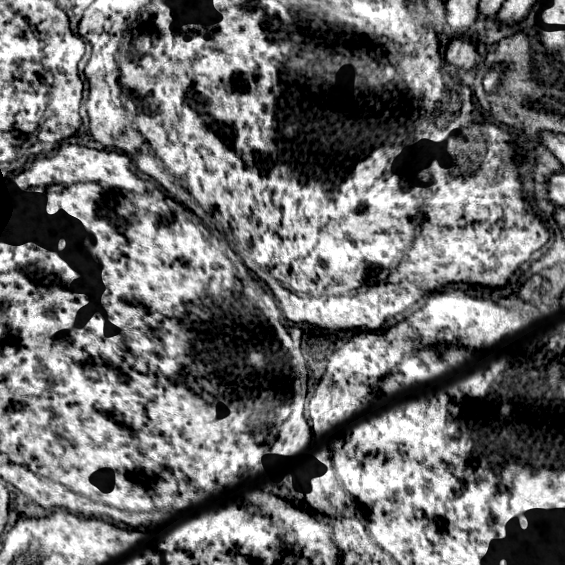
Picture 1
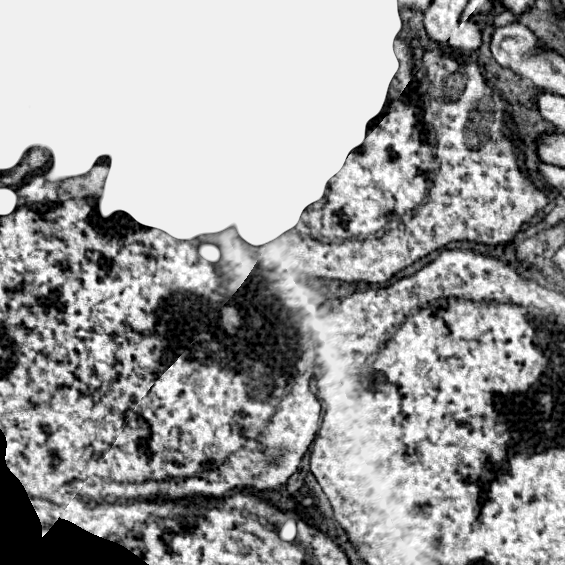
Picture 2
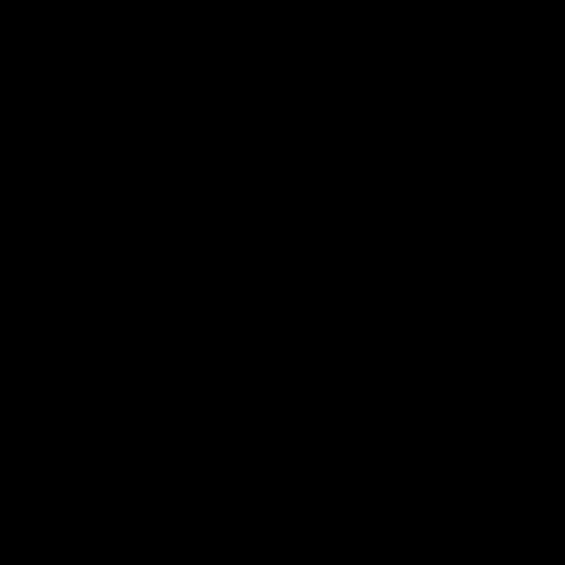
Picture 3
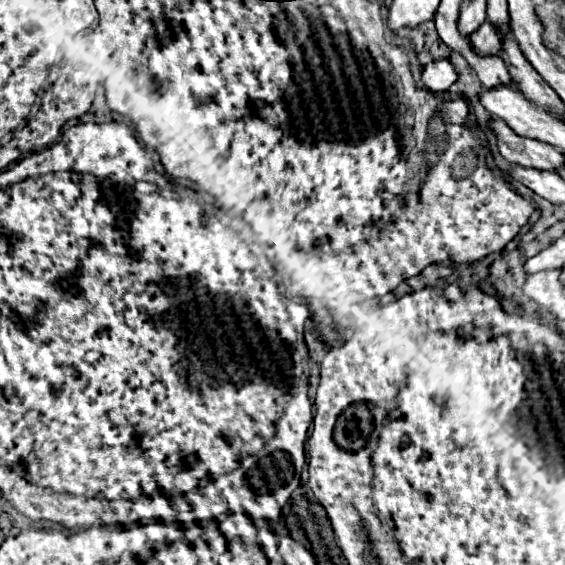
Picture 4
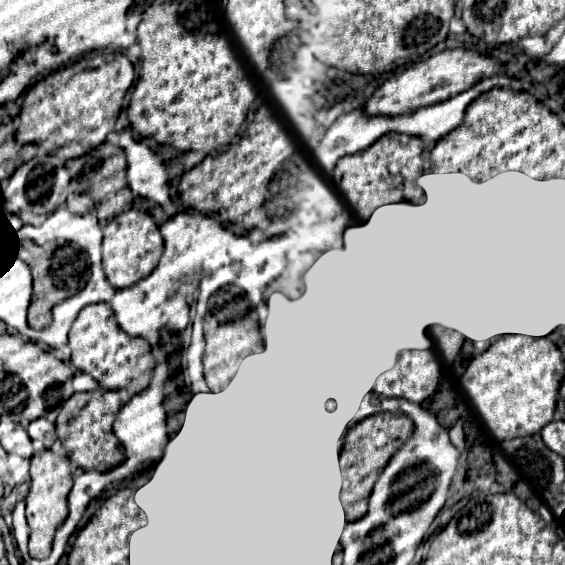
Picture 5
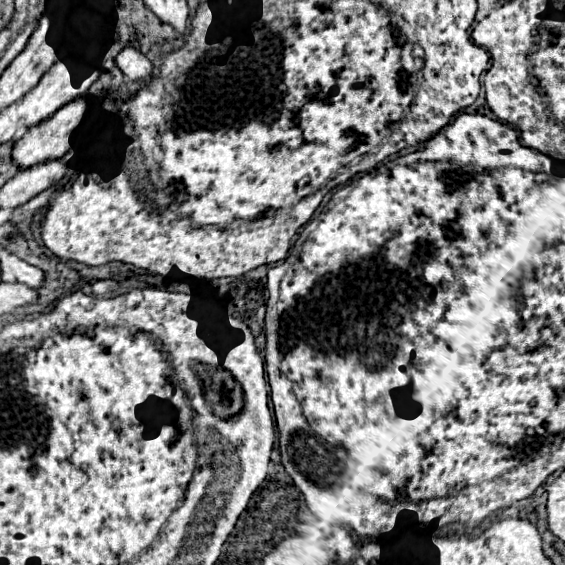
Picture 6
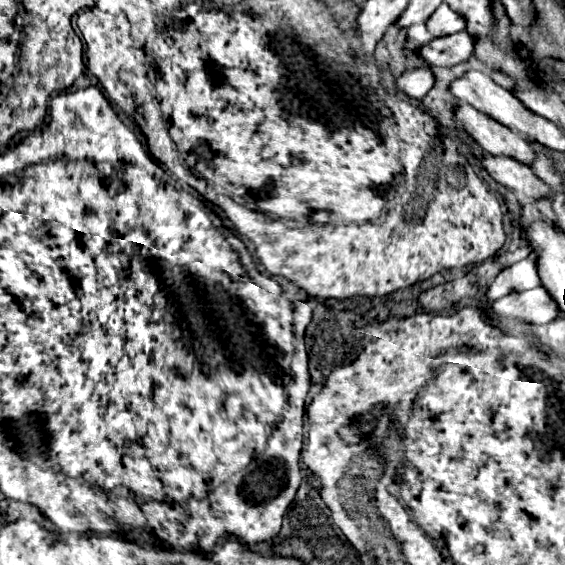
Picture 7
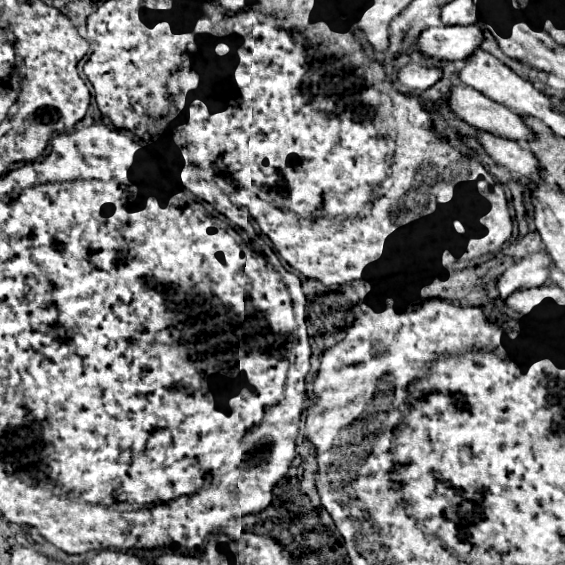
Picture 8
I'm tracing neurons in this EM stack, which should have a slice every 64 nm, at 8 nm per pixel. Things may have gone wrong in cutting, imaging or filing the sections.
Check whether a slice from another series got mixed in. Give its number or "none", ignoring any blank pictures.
5

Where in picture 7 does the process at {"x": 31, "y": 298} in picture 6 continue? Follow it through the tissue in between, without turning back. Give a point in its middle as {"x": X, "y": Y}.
{"x": 533, "y": 306}

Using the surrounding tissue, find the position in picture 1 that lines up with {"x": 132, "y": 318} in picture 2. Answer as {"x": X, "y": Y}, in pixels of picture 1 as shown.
{"x": 150, "y": 313}

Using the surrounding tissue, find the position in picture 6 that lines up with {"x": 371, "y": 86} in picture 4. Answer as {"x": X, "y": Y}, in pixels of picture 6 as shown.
{"x": 198, "y": 78}

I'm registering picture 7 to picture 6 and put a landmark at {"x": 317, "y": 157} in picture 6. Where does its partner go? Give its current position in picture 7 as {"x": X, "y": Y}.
{"x": 238, "y": 169}

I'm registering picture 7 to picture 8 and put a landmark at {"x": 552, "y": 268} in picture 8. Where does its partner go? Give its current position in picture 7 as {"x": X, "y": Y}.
{"x": 536, "y": 277}

